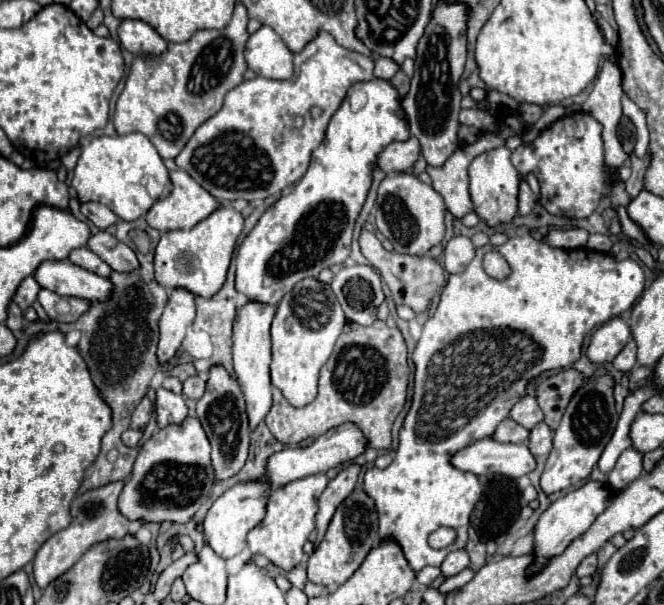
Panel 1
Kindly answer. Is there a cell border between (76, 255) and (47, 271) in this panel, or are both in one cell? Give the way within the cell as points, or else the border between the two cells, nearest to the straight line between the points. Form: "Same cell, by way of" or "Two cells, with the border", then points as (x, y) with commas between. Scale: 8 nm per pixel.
Two cells, with the border (68, 259), (72, 264), (76, 264), (80, 268), (90, 270), (90, 272), (94, 272), (98, 276), (110, 278)

